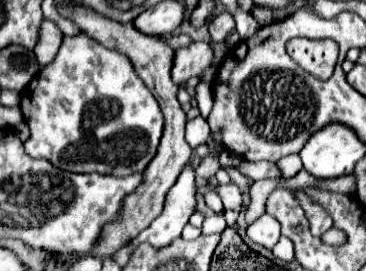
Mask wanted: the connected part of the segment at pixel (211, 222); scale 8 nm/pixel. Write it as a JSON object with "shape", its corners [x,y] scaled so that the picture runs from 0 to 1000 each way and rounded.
{"shape":[[[612,779],[563,801],[557,830],[552,830],[552,860],[607,860],[617,845],[617,815],[612,815]]]}

